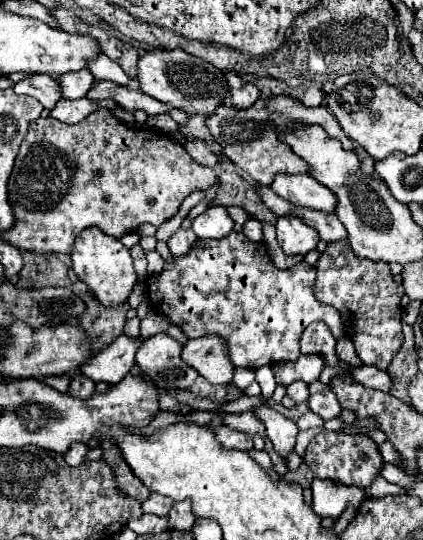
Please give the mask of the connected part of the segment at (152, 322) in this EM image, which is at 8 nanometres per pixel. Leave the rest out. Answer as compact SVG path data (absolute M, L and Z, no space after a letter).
M149 312L143 320L141 320L141 338L147 340L151 336L155 336L157 332L163 332L163 334L169 334L171 338L175 338L177 342L187 342L189 338L163 314L159 312Z

